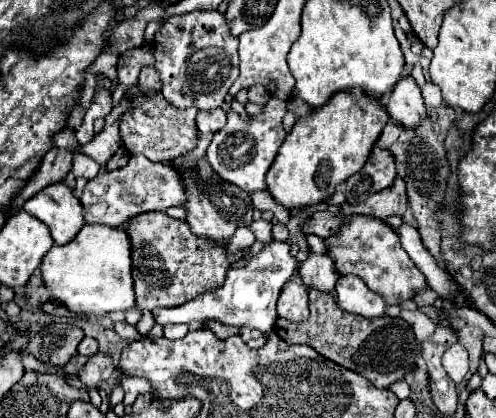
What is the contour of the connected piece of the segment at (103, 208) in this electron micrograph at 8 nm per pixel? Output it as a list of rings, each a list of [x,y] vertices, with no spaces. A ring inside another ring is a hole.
[[[133,154],[129,158],[129,164],[125,168],[113,170],[113,172],[101,172],[93,180],[87,182],[81,194],[81,204],[85,210],[85,222],[87,224],[107,224],[107,226],[121,226],[127,220],[139,216],[141,212],[155,212],[155,210],[167,210],[171,206],[183,204],[183,184],[179,180],[179,174],[169,164],[155,164],[143,154]],[[123,192],[131,192],[137,196],[135,202],[127,202],[121,198]]]

